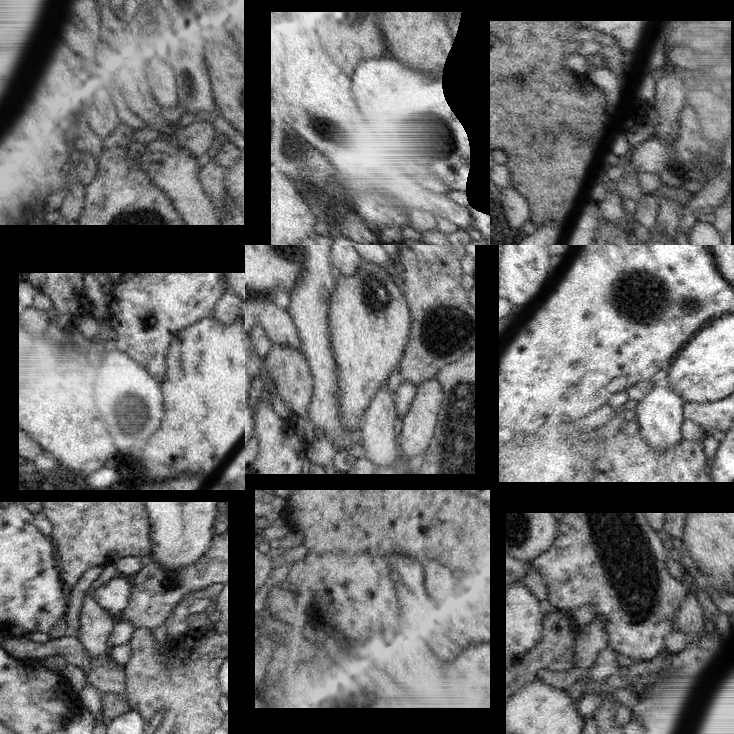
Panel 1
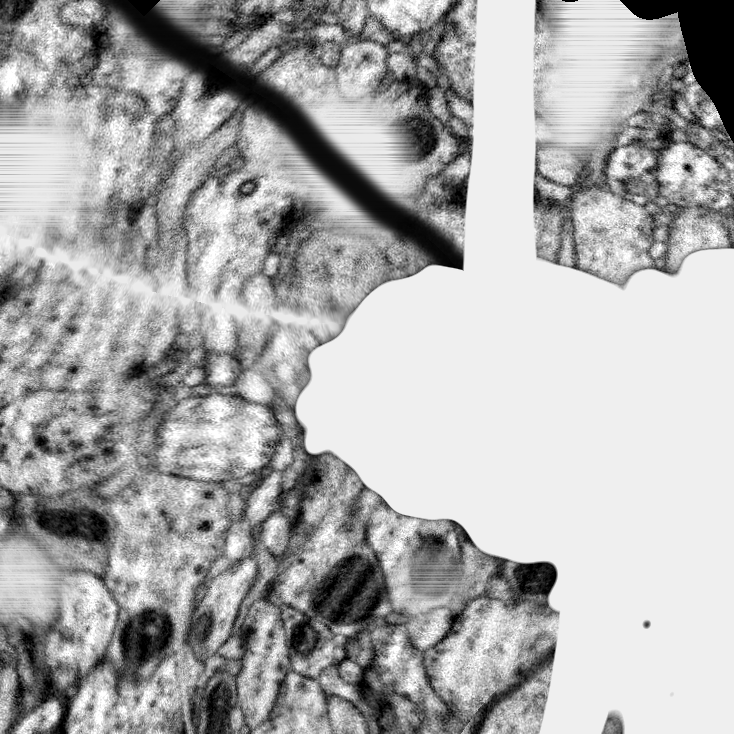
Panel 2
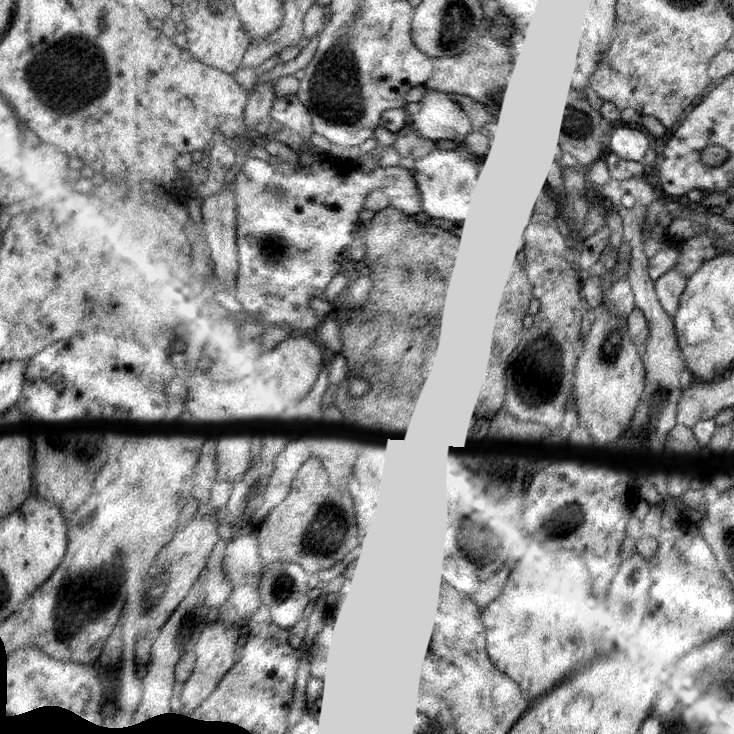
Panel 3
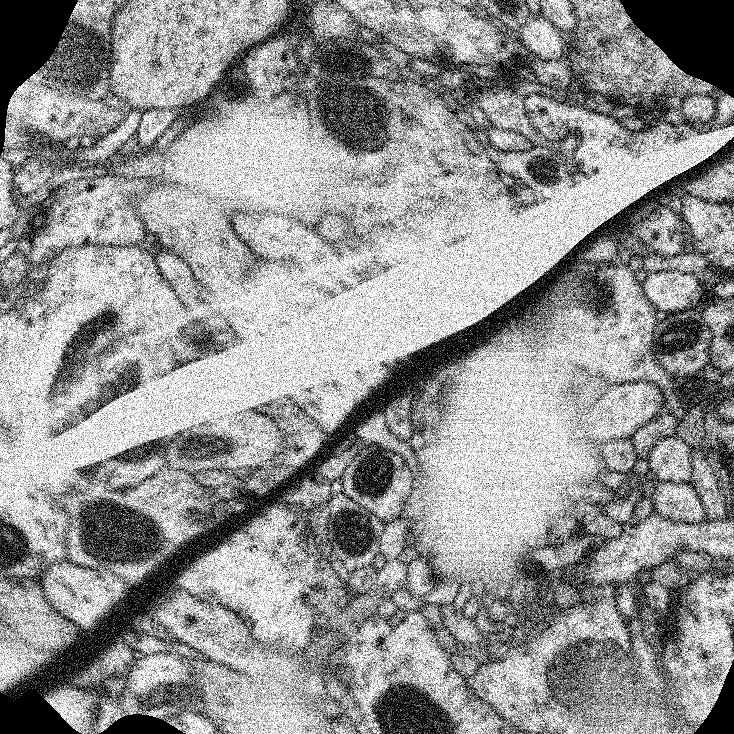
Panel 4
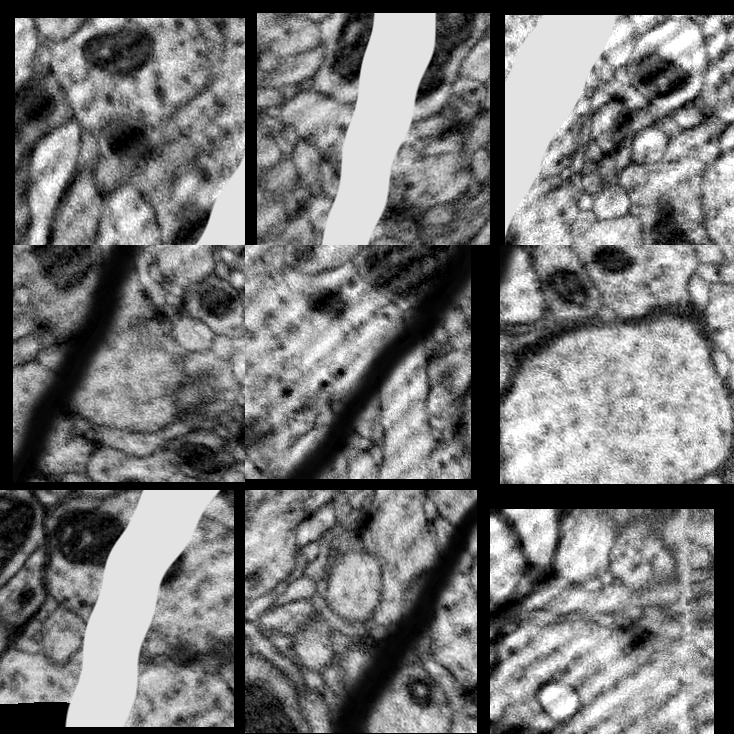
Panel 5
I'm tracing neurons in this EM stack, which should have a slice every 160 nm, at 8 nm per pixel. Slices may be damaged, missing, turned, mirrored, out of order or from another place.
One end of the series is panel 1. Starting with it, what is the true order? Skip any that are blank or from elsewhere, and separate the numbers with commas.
1, 3, 2, 5, 4

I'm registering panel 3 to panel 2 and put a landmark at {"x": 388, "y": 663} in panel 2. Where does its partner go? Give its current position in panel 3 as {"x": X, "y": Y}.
{"x": 452, "y": 632}

